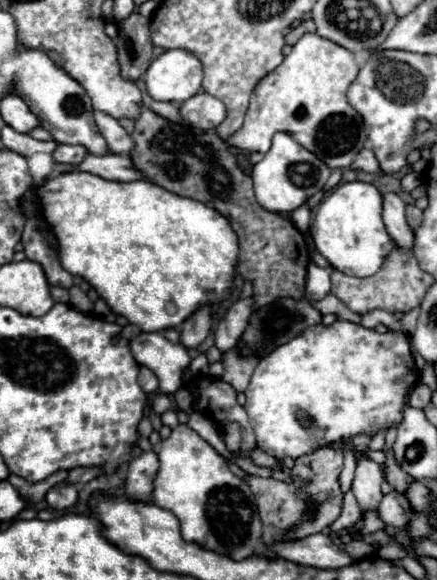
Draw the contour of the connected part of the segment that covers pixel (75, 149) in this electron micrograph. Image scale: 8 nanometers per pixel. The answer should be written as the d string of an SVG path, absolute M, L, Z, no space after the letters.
M57 145L57 151L51 153L55 163L81 163L83 157L87 155L87 151L81 145Z

